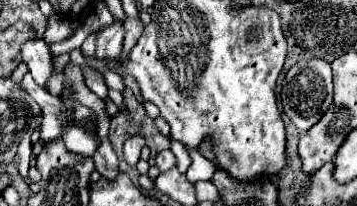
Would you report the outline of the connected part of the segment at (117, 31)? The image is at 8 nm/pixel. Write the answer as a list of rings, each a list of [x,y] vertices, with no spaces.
[[[115,19],[103,31],[91,33],[83,41],[81,51],[83,51],[83,55],[91,55],[91,57],[97,57],[97,59],[117,59],[123,51],[123,37],[125,37],[123,21]]]

